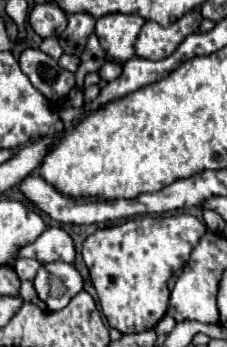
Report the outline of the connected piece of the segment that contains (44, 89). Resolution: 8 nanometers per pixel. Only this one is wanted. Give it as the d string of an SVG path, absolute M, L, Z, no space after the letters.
M24 49L18 57L18 63L22 73L28 75L28 79L32 81L32 85L52 103L66 97L68 91L76 85L74 73L62 69L50 55L42 53L40 49Z

